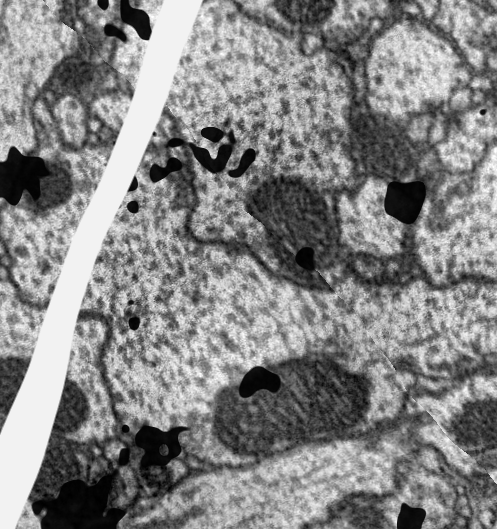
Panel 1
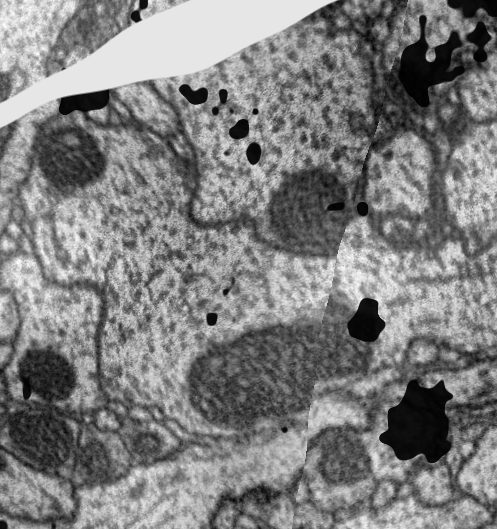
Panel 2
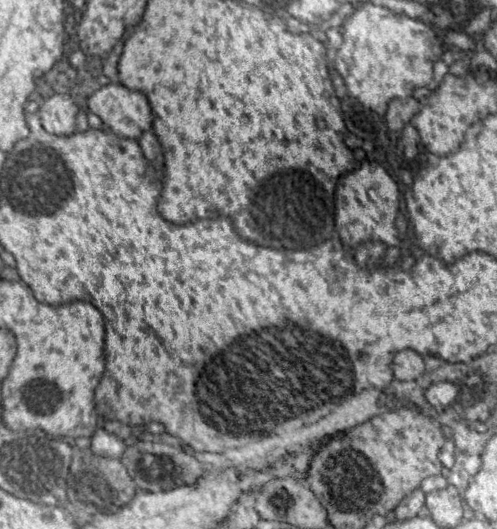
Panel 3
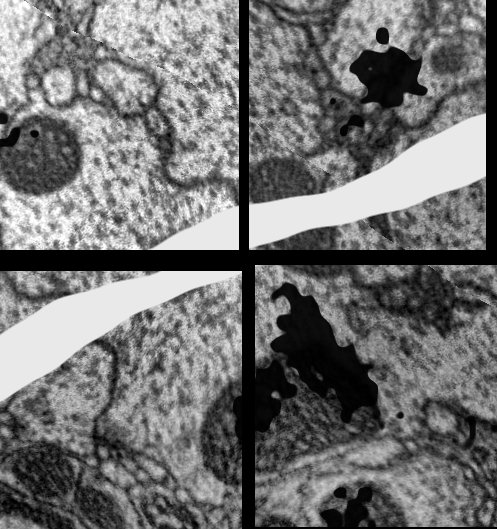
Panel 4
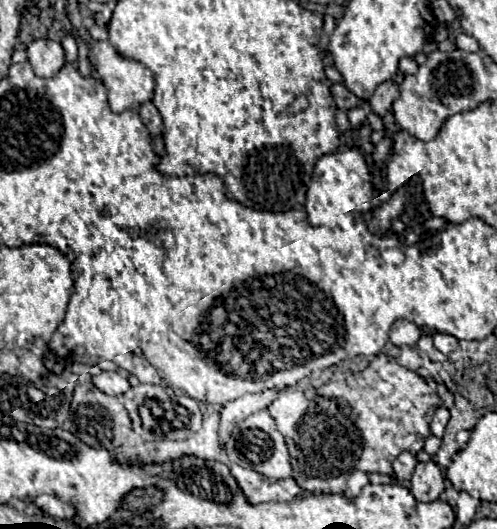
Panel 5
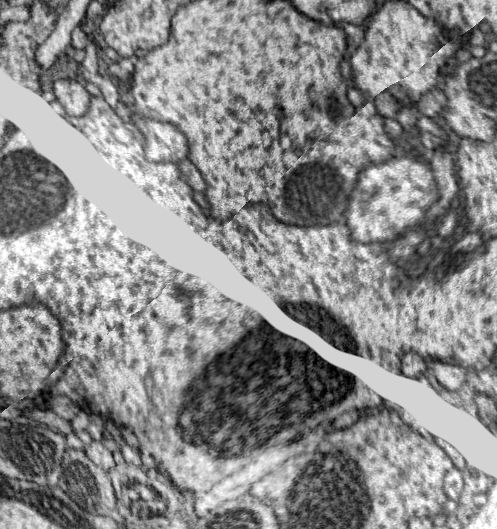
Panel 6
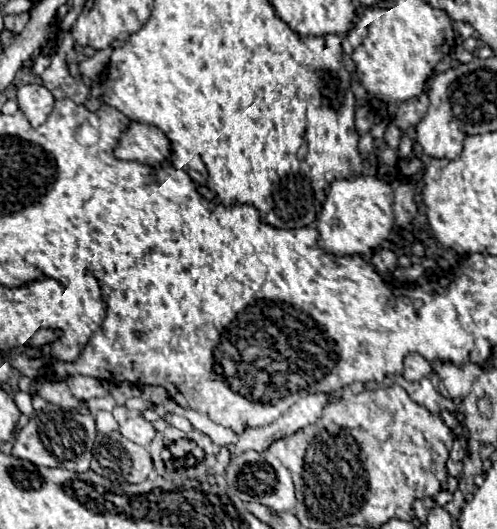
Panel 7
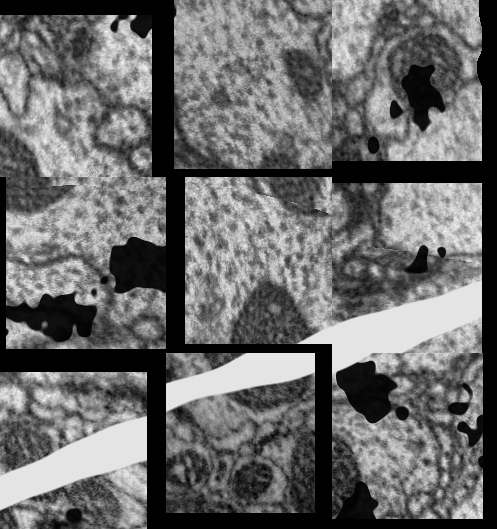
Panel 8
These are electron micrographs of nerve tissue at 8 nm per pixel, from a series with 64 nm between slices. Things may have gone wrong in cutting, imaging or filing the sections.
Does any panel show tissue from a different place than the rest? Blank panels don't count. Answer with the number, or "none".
none

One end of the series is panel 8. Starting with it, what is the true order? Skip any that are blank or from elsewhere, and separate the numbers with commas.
8, 7, 6, 5, 4, 3, 2, 1

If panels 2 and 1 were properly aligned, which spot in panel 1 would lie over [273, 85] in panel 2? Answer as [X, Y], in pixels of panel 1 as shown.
[255, 89]

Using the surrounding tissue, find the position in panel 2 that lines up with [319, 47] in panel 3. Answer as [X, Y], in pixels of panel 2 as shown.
[367, 41]

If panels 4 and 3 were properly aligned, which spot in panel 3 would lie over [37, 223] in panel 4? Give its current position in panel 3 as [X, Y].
[44, 249]

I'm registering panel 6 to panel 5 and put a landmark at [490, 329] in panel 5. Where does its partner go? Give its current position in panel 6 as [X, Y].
[489, 359]

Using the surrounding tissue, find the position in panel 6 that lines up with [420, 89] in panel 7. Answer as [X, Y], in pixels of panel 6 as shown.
[435, 79]

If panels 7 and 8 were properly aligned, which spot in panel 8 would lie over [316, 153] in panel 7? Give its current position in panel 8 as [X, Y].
[303, 141]

